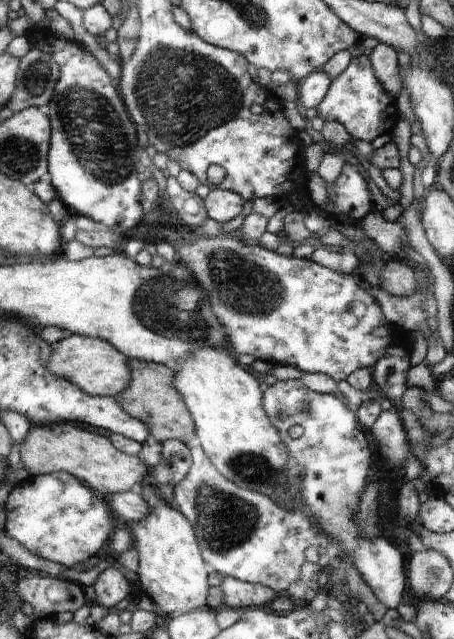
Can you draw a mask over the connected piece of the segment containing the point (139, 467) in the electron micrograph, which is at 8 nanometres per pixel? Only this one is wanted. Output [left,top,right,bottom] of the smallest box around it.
[19,423,151,497]

